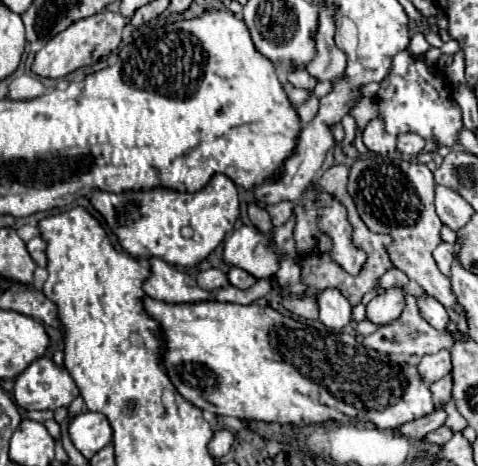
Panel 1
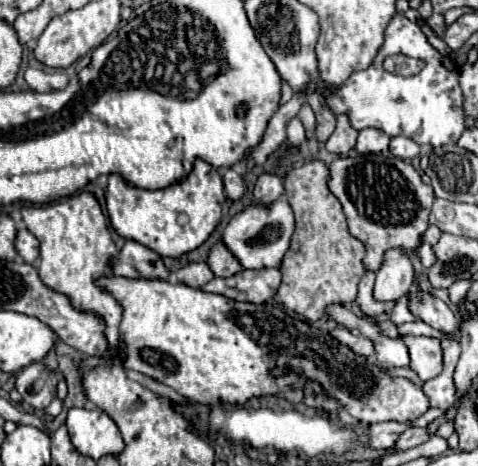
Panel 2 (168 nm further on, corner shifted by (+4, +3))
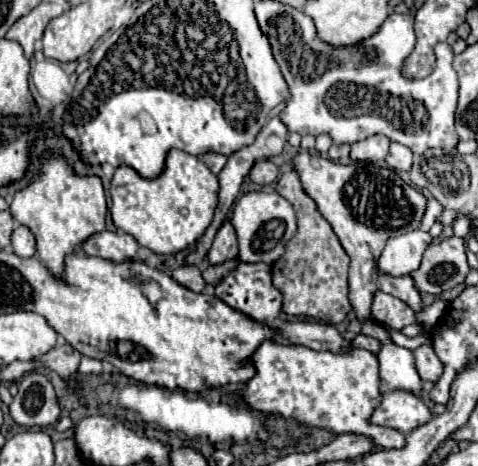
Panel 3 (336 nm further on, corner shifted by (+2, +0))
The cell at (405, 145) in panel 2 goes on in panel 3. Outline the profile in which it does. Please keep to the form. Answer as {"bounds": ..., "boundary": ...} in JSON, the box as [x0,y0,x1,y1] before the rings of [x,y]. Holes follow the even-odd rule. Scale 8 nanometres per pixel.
{"bounds":[386,142,412,170],"boundary":[[[392,142],[390,144],[390,152],[386,156],[386,162],[394,170],[410,170],[410,166],[412,166],[412,152],[408,148],[404,148],[402,144]]]}

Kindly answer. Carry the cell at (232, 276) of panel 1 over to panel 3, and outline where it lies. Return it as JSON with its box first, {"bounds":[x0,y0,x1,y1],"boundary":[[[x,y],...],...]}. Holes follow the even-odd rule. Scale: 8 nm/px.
{"bounds":[208,218,238,264],"boundary":[[[226,218],[224,224],[220,226],[220,230],[216,232],[214,244],[208,252],[208,262],[210,264],[220,264],[228,258],[236,258],[238,256],[238,242],[236,242],[236,232],[234,226],[230,224],[230,220]]]}

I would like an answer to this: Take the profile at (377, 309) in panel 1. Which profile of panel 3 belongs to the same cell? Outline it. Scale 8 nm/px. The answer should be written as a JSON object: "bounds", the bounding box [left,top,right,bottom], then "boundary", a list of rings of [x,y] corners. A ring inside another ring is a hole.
{"bounds":[378,230,432,276],"boundary":[[[412,230],[398,238],[390,238],[378,260],[380,272],[392,276],[404,276],[414,272],[420,266],[422,254],[432,244],[432,236],[424,230]]]}

